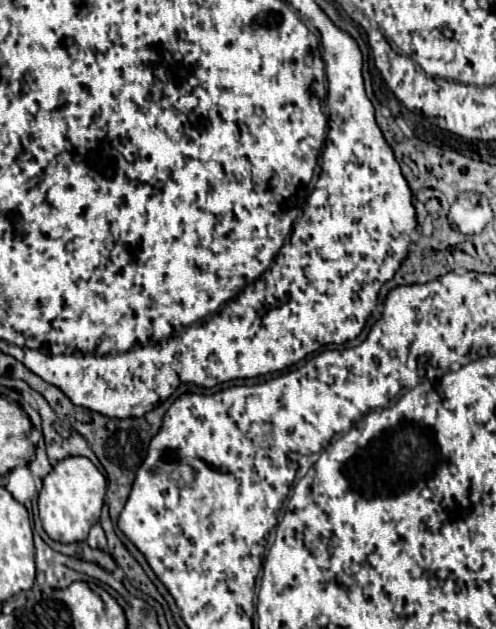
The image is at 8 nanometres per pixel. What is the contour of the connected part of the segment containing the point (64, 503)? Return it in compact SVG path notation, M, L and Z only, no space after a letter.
M67 457L59 461L43 479L43 489L39 493L39 517L45 533L59 543L85 541L91 525L99 521L105 489L107 481L103 473L87 457Z

